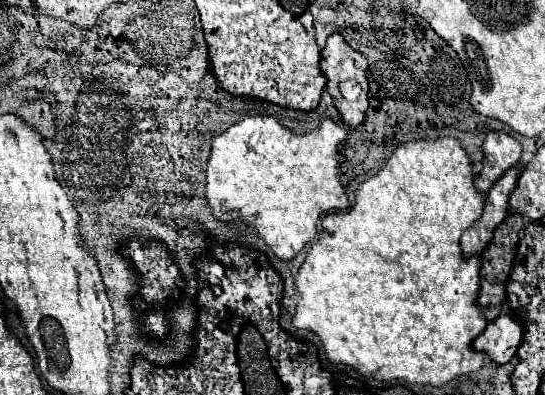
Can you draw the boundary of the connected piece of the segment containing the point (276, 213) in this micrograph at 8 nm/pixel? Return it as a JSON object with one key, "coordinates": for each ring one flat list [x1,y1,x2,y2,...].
{"coordinates":[[246,116,224,134,214,138,212,152,206,166,206,202,212,214,220,222,246,222,258,238,270,246,276,258,292,260,318,232,318,220,324,216,346,210,348,196,344,192,338,150,348,130,332,120,324,120,318,130,298,136,288,128,280,126,272,116]]}

